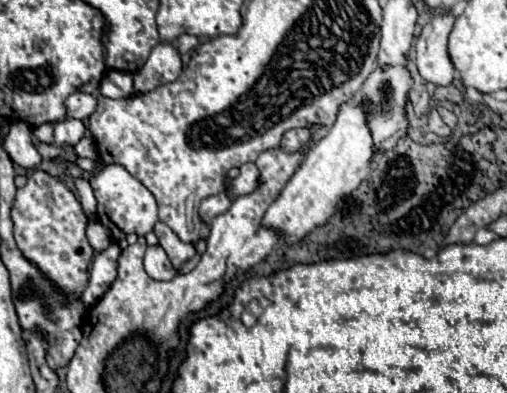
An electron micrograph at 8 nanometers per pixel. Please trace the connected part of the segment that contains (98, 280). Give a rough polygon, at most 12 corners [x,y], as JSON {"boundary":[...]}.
{"boundary":[[118,244],[94,256],[90,282],[80,296],[94,306],[112,286],[120,256]]}

